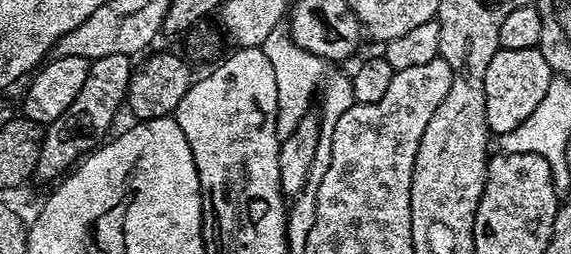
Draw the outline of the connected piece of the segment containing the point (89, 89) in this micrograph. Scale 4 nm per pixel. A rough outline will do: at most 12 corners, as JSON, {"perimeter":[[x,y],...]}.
{"perimeter":[[133,57],[89,63],[44,128],[34,173],[55,181],[113,131]]}

